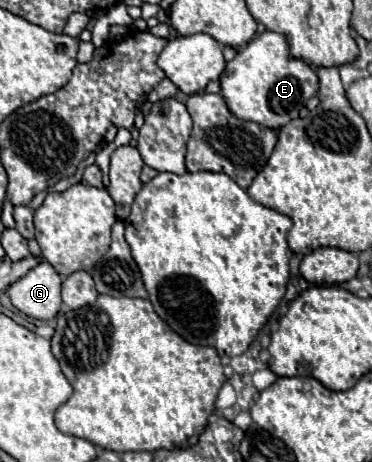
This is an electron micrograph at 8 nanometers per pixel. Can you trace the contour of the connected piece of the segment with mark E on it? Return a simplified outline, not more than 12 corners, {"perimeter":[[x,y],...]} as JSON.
{"perimeter":[[264,31],[226,65],[228,109],[278,129],[320,81]]}

